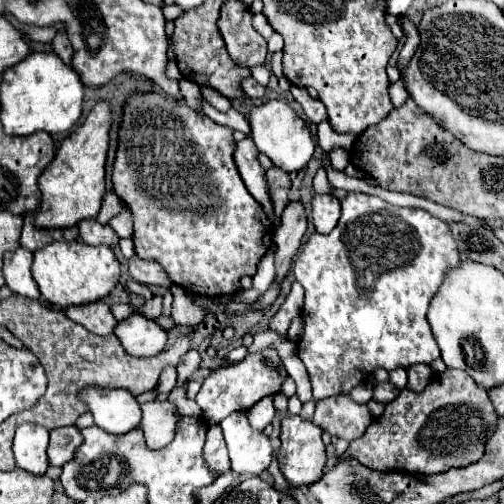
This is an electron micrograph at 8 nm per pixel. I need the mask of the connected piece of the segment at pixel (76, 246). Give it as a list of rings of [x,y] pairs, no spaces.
[[[49,242],[33,254],[33,278],[41,290],[43,300],[57,304],[61,308],[91,304],[105,298],[113,286],[119,282],[119,262],[113,250],[105,244],[89,246],[83,242]]]

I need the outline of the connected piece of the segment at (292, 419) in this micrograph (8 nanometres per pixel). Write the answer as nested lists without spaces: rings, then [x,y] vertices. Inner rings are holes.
[[[289,414],[281,420],[281,450],[277,452],[279,468],[291,486],[309,486],[323,476],[325,468],[325,444],[321,440],[323,430],[311,420]]]

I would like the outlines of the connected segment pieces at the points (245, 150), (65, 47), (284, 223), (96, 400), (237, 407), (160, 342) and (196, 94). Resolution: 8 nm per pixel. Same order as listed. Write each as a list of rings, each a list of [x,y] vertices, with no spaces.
[[[245,138],[245,140],[237,142],[237,148],[235,148],[233,158],[235,158],[237,170],[239,170],[241,178],[243,178],[249,194],[263,206],[265,214],[273,220],[273,206],[271,206],[269,194],[267,194],[265,170],[257,162],[257,148],[255,148],[253,140],[251,138]]]
[[[63,31],[56,33],[55,40],[53,40],[53,50],[55,50],[55,54],[57,54],[65,64],[71,64],[73,49],[68,37]]]
[[[289,202],[287,208],[283,210],[281,216],[281,226],[275,230],[275,280],[273,284],[281,286],[283,278],[287,276],[289,268],[291,268],[291,260],[295,256],[295,252],[299,250],[301,238],[307,230],[307,218],[305,218],[305,210],[301,206],[301,202]]]
[[[85,386],[77,398],[93,414],[95,424],[109,434],[125,434],[141,422],[141,408],[127,390]]]
[[[263,350],[263,352],[255,352],[255,354],[245,356],[245,360],[237,362],[229,368],[213,370],[211,378],[209,376],[205,378],[195,400],[203,410],[203,418],[209,424],[219,424],[231,412],[245,412],[253,404],[257,404],[261,398],[279,392],[285,378],[287,378],[287,372],[285,372],[277,352],[275,350]]]
[[[139,314],[119,322],[113,334],[117,334],[125,352],[131,356],[153,356],[155,352],[163,350],[167,342],[167,332],[153,320]]]
[[[181,79],[179,81],[179,87],[184,100],[188,107],[192,108],[199,114],[203,114],[200,102],[202,99],[202,94],[200,87],[197,86],[194,82],[189,82],[187,79]]]

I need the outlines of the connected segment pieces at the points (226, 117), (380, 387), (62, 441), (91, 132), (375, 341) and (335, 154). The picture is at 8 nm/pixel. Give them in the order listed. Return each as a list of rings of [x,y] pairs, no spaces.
[[[203,102],[203,110],[205,110],[205,114],[207,114],[213,122],[217,122],[217,124],[225,124],[225,126],[229,126],[231,130],[239,130],[239,132],[243,132],[245,136],[251,134],[251,130],[249,130],[249,122],[247,122],[245,116],[239,114],[237,110],[229,110],[227,114],[223,114],[223,112],[217,112],[215,108],[211,108],[207,102]]]
[[[389,382],[375,384],[375,388],[373,388],[373,400],[381,402],[381,404],[389,404],[393,398],[397,398],[397,394],[399,394],[399,390]]]
[[[75,426],[55,428],[51,432],[51,440],[49,440],[49,448],[47,448],[49,464],[63,466],[65,462],[69,462],[73,458],[73,452],[79,444],[81,444],[81,434]]]
[[[99,100],[83,126],[79,126],[71,136],[67,136],[47,170],[39,178],[41,206],[35,224],[41,228],[67,228],[85,218],[97,218],[101,200],[105,196],[105,162],[109,150],[111,132],[111,104]]]
[[[347,192],[347,196],[341,200],[341,218],[339,218],[337,226],[329,234],[311,234],[309,240],[305,242],[303,250],[297,254],[297,258],[293,262],[295,280],[305,288],[305,306],[303,306],[305,332],[299,342],[297,354],[309,372],[309,380],[313,384],[313,398],[323,400],[329,396],[347,395],[355,386],[363,382],[365,376],[371,374],[375,368],[395,370],[395,368],[409,368],[413,364],[431,364],[433,360],[437,360],[441,356],[441,350],[433,338],[433,332],[431,332],[431,326],[427,320],[427,312],[431,306],[431,298],[437,294],[437,290],[445,282],[447,272],[455,270],[459,264],[461,264],[461,258],[459,258],[457,242],[455,242],[449,226],[443,220],[431,216],[427,210],[421,210],[421,208],[401,208],[401,206],[393,206],[373,194]]]
[[[334,148],[329,153],[331,165],[334,169],[343,172],[350,163],[351,155],[343,148]]]

